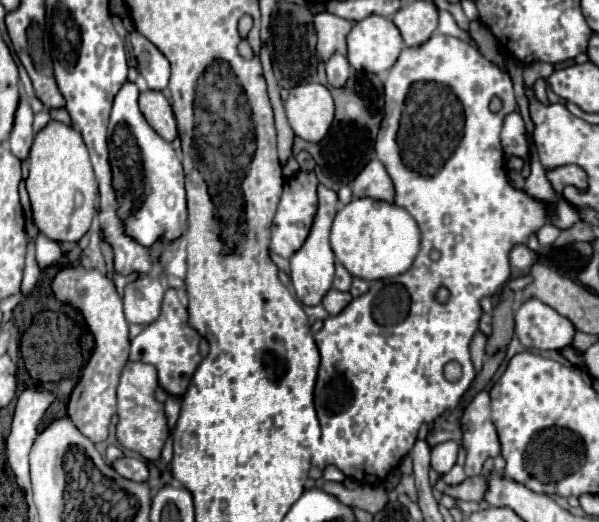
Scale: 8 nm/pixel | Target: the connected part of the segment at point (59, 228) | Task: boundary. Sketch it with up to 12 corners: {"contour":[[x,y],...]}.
{"contour":[[49,120],[29,152],[33,222],[81,240],[97,180],[79,130]]}

